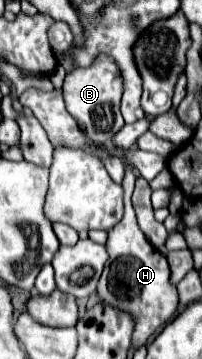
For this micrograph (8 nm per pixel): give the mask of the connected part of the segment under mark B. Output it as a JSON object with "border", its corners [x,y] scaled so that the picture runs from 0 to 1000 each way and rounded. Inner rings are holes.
{"border":[[[480,153],[480,164],[421,192],[361,192],[332,203],[312,231],[312,270],[332,309],[431,354],[431,382],[470,398],[530,404],[540,387],[609,354],[609,326],[589,309],[609,265],[599,192],[540,153]]]}

